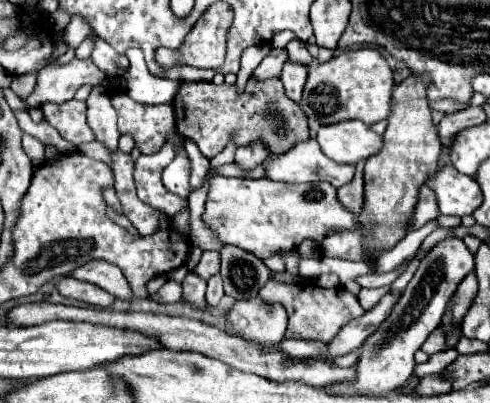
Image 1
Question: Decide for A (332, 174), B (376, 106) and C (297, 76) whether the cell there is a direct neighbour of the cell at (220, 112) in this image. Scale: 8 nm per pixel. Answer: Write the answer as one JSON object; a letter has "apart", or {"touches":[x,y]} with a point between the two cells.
{"A":{"touches":[290,147]},"B":{"touches":[306,118]},"C":{"touches":[285,94]}}

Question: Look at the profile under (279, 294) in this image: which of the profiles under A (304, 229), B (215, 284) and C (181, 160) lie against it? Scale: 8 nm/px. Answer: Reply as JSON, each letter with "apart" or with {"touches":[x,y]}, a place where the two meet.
{"A":"apart","B":"apart","C":"apart"}

